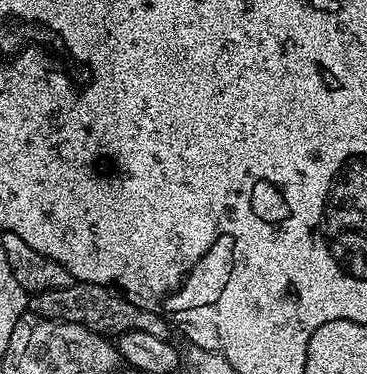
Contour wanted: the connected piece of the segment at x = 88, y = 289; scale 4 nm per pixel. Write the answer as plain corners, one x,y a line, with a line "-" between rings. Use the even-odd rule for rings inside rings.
77,281
71,287
63,287
59,291
43,291
32,294
27,301
28,308
38,313
43,319
75,323
79,327
87,327
102,337
116,339
121,334
131,331
143,331
144,334
168,338
171,326
159,313
152,313
135,303
131,303
120,292
107,285
96,285
86,281

